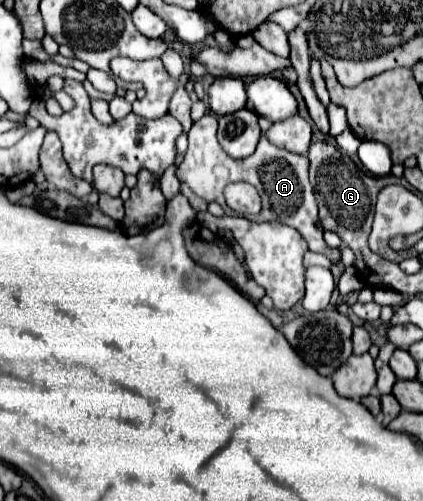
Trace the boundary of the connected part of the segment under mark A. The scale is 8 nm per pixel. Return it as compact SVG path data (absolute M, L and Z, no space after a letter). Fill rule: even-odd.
M207 113L199 121L195 121L193 127L189 129L189 149L181 165L177 167L177 179L181 183L187 183L191 191L197 193L207 203L211 201L219 203L227 215L231 215L231 211L223 201L225 185L237 183L237 181L251 183L259 191L261 201L263 201L259 221L281 221L297 229L301 237L307 241L311 251L325 253L331 259L331 263L337 265L341 261L341 253L339 249L329 249L323 241L323 229L317 217L317 203L313 197L313 187L307 179L307 167L309 167L309 159L305 155L295 155L295 153L289 153L287 149L279 149L273 143L269 143L265 135L261 135L259 145L253 155L245 159L229 157L217 143L217 117L213 113Z

